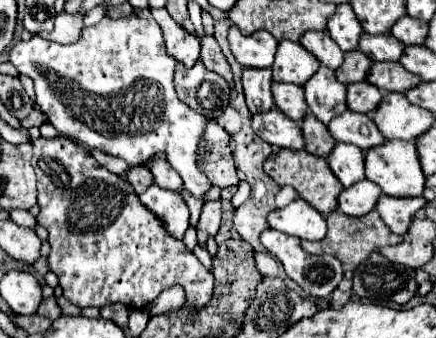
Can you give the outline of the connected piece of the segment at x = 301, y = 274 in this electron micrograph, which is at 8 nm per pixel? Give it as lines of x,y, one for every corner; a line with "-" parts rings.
265,229
261,235
261,243
269,253
273,253
285,267
285,273
311,297
327,297
343,279
343,269
341,261
335,259
333,255
309,255
301,249
299,239
291,237
287,233
275,231
275,229

